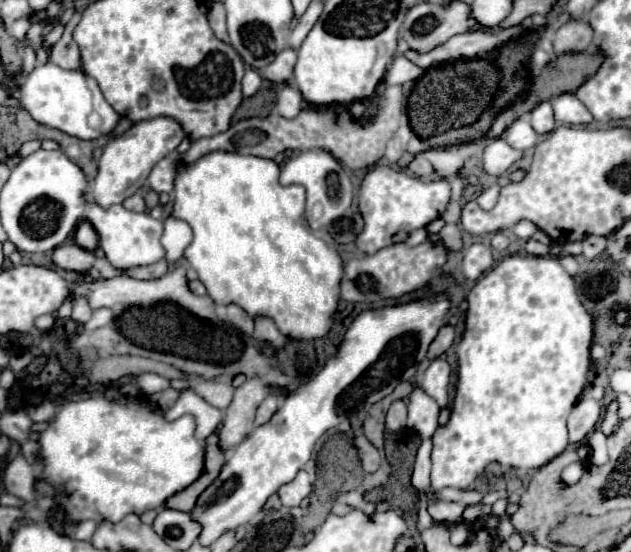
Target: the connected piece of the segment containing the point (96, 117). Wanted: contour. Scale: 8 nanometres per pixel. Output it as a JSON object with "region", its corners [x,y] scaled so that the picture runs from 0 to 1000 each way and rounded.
{"region":[[[71,114],[55,121],[33,154],[30,183],[46,201],[46,208],[74,230],[94,234],[106,245],[125,248],[125,252],[157,252],[160,245],[170,245],[182,234],[192,208],[166,183],[157,154],[151,143],[135,136],[132,129],[106,129],[90,121],[87,114]]]}

